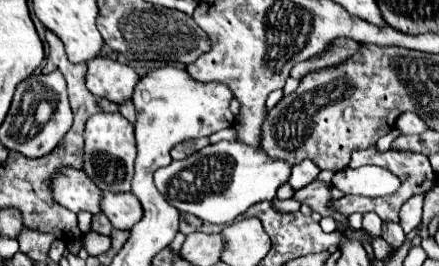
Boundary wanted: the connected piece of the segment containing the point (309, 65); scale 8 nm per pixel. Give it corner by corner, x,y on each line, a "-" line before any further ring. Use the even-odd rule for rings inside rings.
337,38
335,42
331,42
327,46
327,50
319,56
313,56
311,60
305,60
301,64
297,64
293,70
291,70
291,78
295,80
301,80
305,74
313,72
313,70
321,70
321,68
331,68
331,66
337,66
337,64
343,64
345,60
349,60
355,52
359,50
359,44
355,44
353,40
349,38

